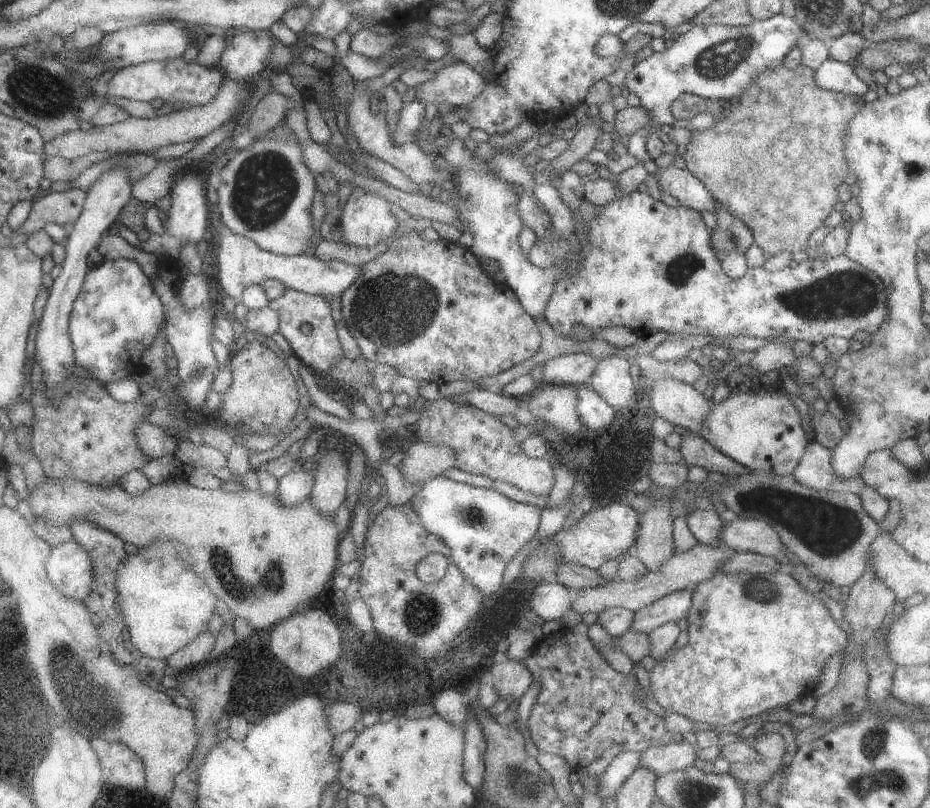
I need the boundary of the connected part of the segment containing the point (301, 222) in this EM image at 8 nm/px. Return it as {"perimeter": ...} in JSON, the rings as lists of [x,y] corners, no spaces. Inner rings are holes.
{"perimeter":[[[284,118],[280,125],[258,137],[248,148],[236,151],[220,170],[220,184],[216,189],[220,218],[231,233],[249,238],[263,251],[277,255],[312,254],[310,239],[314,228],[310,207],[317,187],[315,176],[303,161],[303,148]]]}

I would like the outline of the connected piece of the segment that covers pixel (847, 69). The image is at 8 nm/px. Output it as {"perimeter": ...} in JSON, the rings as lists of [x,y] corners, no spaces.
{"perimeter":[[[830,58],[815,70],[813,79],[821,89],[837,93],[862,97],[868,92],[868,85],[854,72],[851,63],[843,63]]]}

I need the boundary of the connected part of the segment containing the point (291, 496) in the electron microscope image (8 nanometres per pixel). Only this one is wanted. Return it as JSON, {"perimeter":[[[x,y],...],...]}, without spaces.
{"perimeter":[[[298,467],[279,480],[275,493],[284,505],[292,506],[309,496],[314,481],[311,470]]]}

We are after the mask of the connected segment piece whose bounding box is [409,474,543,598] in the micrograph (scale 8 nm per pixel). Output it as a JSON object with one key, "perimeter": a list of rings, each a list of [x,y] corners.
{"perimeter":[[[444,474],[426,481],[409,500],[409,503],[418,514],[419,521],[427,532],[435,534],[444,541],[444,544],[448,545],[450,563],[454,563],[458,567],[462,576],[478,588],[484,598],[494,594],[500,588],[503,570],[513,560],[514,555],[536,536],[543,511],[536,505],[514,501],[493,488],[475,487],[449,479]]]}

